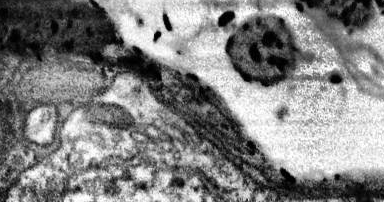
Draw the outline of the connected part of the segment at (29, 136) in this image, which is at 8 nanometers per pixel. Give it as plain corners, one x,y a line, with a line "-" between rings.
42,104
32,108
24,120
24,130
22,130
24,140
38,146
50,144
56,132
56,118
58,118
58,110
52,104

